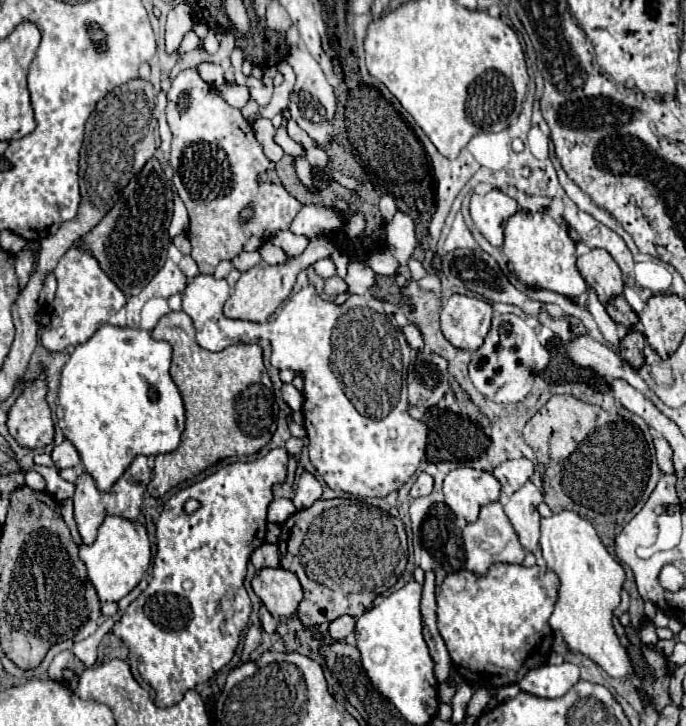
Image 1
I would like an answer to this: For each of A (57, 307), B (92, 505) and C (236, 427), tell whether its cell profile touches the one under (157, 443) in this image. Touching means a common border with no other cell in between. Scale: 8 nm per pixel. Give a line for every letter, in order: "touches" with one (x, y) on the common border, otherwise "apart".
A: touches (91, 335)
B: touches (117, 479)
C: touches (178, 391)

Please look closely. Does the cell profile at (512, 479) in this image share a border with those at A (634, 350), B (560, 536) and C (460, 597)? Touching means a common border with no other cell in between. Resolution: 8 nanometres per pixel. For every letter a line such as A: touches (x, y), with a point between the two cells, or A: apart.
A: apart
B: apart
C: apart

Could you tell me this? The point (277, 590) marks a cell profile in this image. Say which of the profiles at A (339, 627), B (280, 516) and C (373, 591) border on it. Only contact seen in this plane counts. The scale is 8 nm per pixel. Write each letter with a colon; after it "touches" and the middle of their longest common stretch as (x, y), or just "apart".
A: apart
B: apart
C: touches (298, 581)

